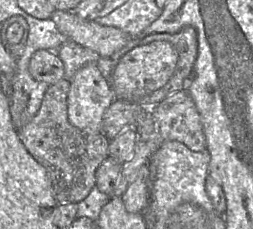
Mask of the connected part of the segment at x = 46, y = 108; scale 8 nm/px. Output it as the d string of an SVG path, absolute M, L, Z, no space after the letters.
M63 77L58 82L48 85L39 111L27 123L17 129L18 136L33 158L47 171L53 193L58 204L79 203L90 193L96 183L96 172L108 157L110 140L102 133L87 132L73 126L68 120L67 96L70 80Z

